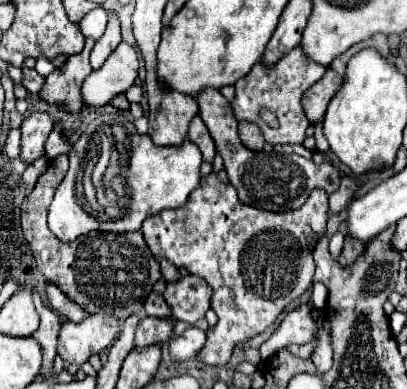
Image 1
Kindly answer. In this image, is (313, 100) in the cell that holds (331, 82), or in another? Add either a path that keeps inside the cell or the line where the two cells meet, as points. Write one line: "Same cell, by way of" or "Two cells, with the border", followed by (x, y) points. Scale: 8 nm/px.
Same cell, by way of (324, 94)

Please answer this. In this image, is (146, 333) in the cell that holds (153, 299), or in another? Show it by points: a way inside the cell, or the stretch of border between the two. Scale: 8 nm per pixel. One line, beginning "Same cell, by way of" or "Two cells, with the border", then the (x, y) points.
Two cells, with the border (143, 314), (147, 316), (147, 318), (173, 320)

